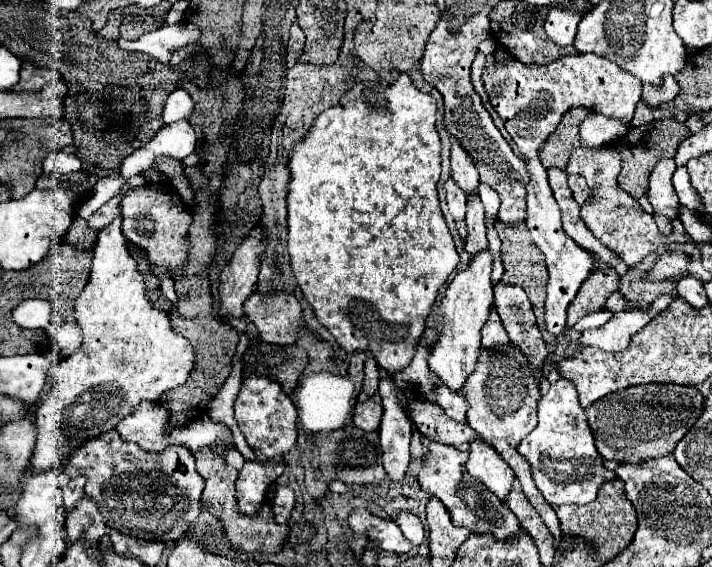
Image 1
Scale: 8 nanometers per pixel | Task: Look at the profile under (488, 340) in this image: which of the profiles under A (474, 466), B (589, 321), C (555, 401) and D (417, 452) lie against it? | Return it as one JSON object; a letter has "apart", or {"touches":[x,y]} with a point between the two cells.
{"A":"apart","B":"apart","C":"apart","D":"apart"}

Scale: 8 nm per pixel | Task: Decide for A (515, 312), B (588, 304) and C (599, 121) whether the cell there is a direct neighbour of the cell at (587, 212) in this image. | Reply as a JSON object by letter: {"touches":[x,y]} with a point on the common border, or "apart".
{"A":"apart","B":{"touches":[619,284]},"C":{"touches":[596,148]}}

